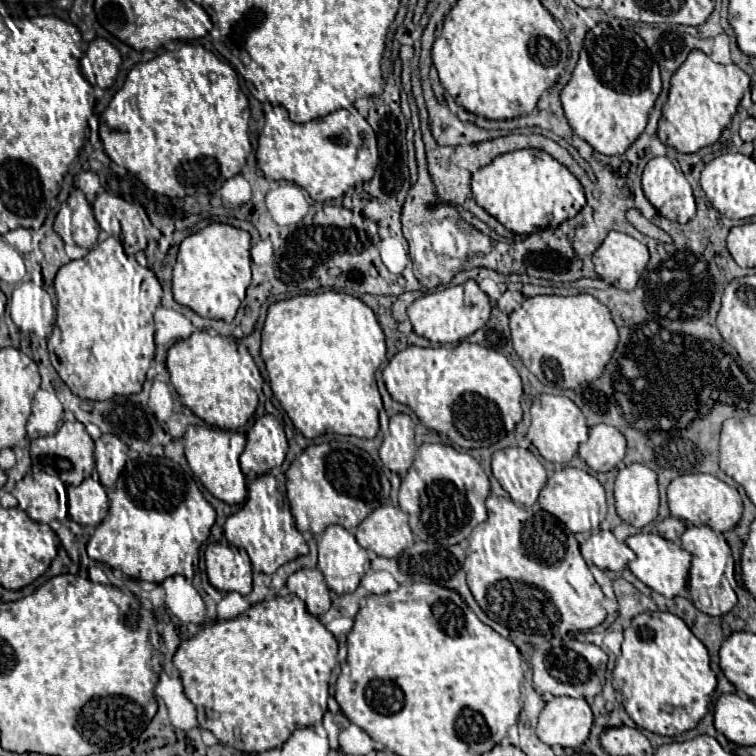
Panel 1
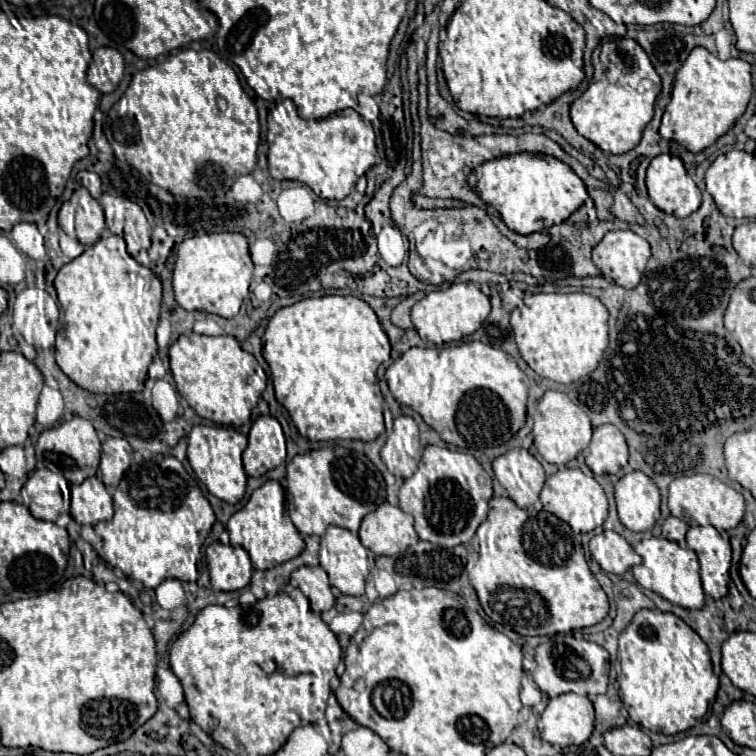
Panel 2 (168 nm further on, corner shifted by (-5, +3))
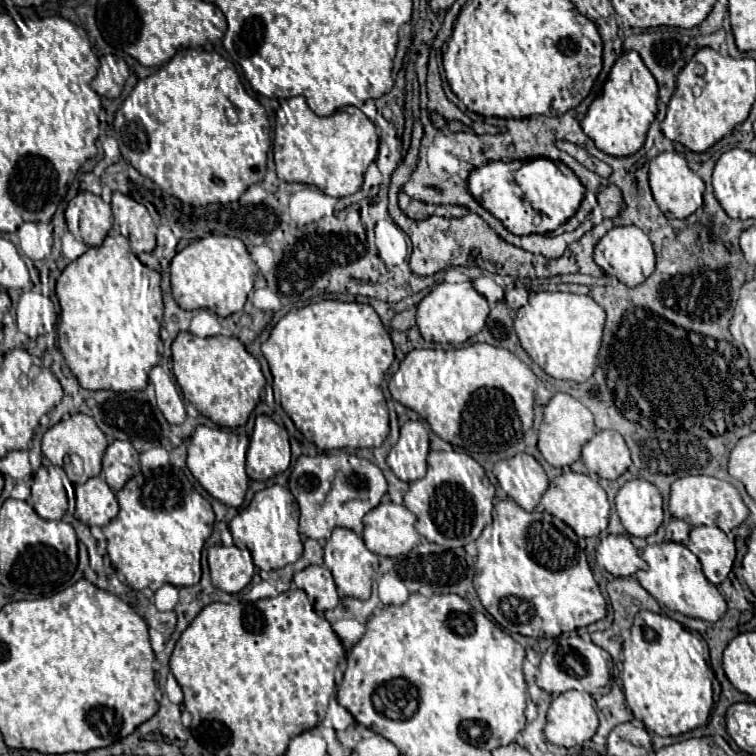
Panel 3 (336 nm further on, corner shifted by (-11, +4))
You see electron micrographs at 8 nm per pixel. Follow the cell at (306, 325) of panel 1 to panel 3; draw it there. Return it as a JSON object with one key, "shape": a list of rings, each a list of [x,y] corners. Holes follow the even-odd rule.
{"shape":[[[321,300],[293,310],[277,322],[261,352],[273,374],[275,402],[319,450],[371,448],[383,444],[389,434],[389,412],[381,384],[395,354],[389,332],[369,304]]]}

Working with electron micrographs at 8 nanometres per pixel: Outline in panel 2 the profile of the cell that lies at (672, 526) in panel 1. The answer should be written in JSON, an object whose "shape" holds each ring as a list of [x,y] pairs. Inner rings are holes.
{"shape":[[[667,517],[665,523],[661,525],[661,529],[663,529],[663,537],[665,539],[671,539],[671,541],[675,541],[675,543],[685,547],[685,533],[689,529],[689,525],[685,521],[681,521],[677,517]]]}

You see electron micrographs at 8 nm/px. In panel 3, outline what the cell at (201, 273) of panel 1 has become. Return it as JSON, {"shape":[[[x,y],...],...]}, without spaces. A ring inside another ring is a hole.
{"shape":[[[213,234],[189,244],[171,260],[171,292],[181,308],[209,308],[217,316],[225,318],[243,310],[257,272],[257,264],[251,260],[245,244],[239,238]]]}

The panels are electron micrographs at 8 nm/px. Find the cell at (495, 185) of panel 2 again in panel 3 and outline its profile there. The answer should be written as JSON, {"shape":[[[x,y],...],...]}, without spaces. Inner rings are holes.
{"shape":[[[547,158],[487,162],[469,174],[467,190],[515,236],[553,232],[577,212],[585,194],[581,180],[571,168],[567,168],[563,162],[553,162]],[[537,214],[541,214],[543,220],[539,226],[533,226],[533,218]]]}

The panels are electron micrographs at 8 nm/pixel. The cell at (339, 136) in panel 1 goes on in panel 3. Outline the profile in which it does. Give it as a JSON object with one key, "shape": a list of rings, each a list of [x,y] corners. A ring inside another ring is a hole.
{"shape":[[[303,96],[290,98],[280,106],[276,112],[274,133],[273,155],[279,180],[311,184],[333,198],[355,194],[361,188],[363,174],[367,166],[377,158],[377,150],[379,150],[379,142],[377,142],[379,138],[375,132],[375,124],[359,108],[355,110],[355,114],[347,114],[345,110],[335,110],[331,116],[321,118],[311,112]]]}

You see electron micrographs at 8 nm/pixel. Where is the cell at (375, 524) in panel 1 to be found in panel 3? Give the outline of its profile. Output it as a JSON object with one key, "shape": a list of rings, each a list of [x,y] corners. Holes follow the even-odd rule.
{"shape":[[[383,500],[365,514],[363,542],[379,557],[398,557],[409,554],[419,544],[415,532],[417,516],[401,504]]]}

